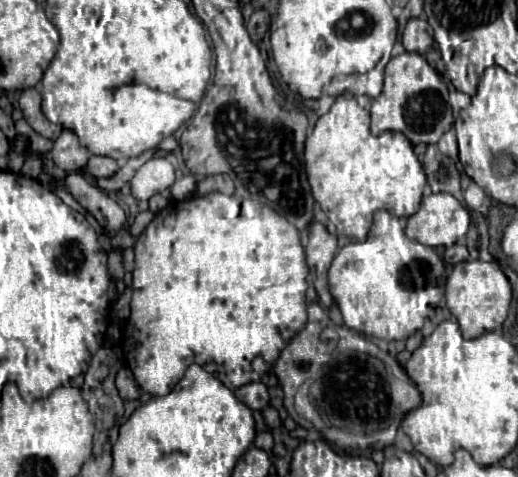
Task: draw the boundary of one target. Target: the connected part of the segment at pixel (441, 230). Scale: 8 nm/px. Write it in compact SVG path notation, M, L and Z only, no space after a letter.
M446 192L422 198L420 210L408 218L406 236L426 246L452 246L470 224L468 210Z

